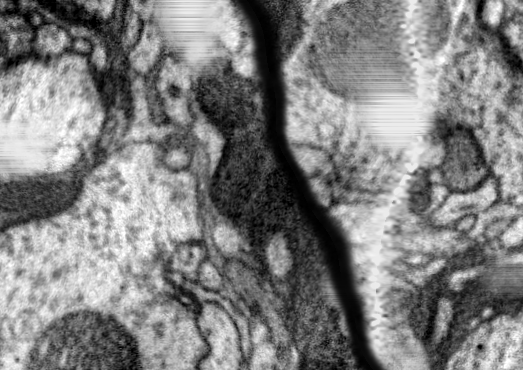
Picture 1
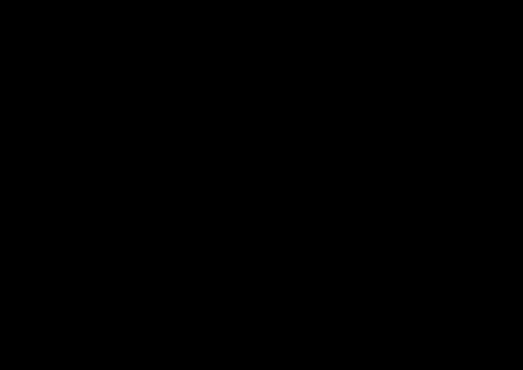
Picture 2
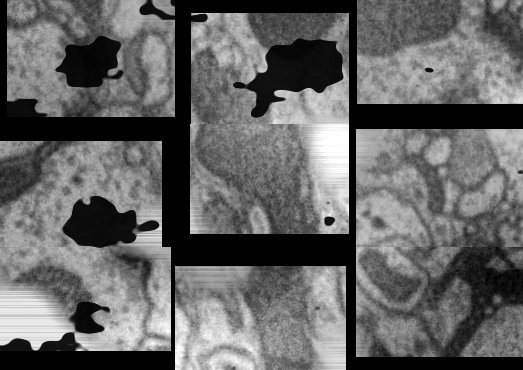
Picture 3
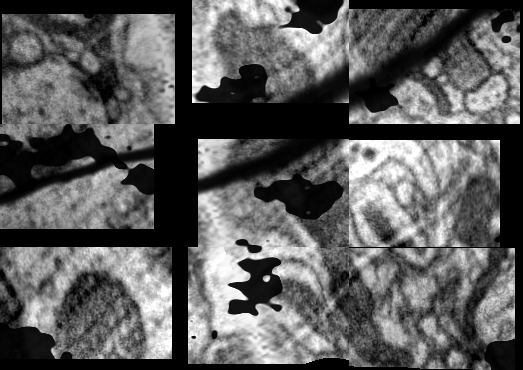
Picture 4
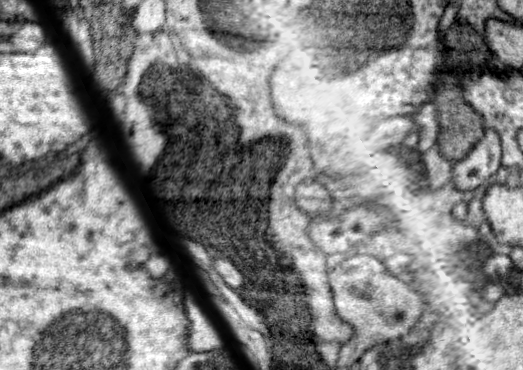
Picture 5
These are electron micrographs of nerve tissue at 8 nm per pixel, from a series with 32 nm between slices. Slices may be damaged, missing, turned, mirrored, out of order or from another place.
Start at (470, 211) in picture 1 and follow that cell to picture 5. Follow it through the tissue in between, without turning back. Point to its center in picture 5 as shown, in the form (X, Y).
(485, 158)

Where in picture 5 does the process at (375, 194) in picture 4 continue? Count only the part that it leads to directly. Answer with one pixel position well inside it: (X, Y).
(384, 313)

